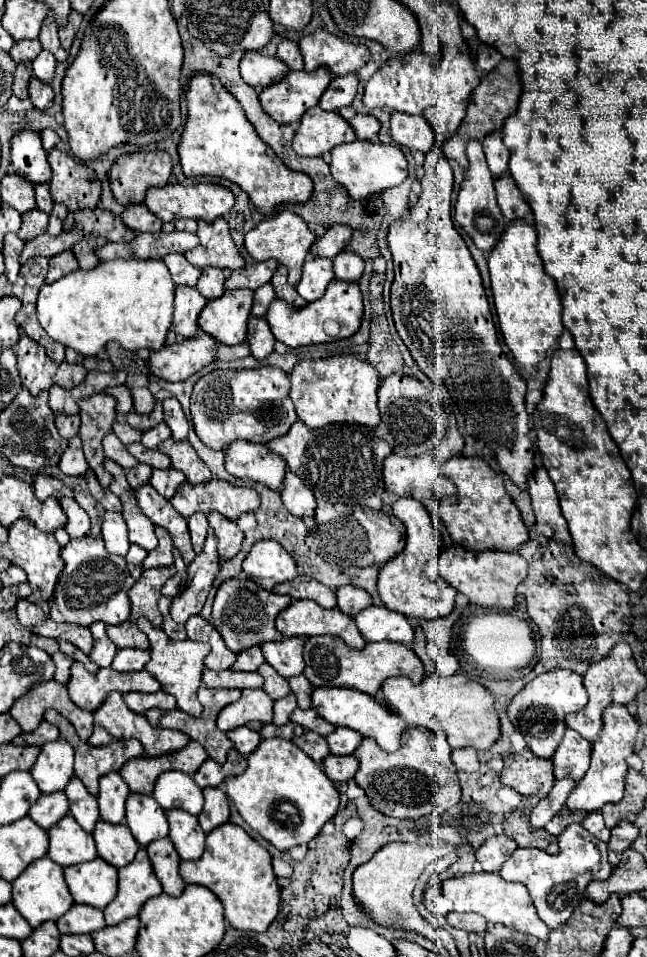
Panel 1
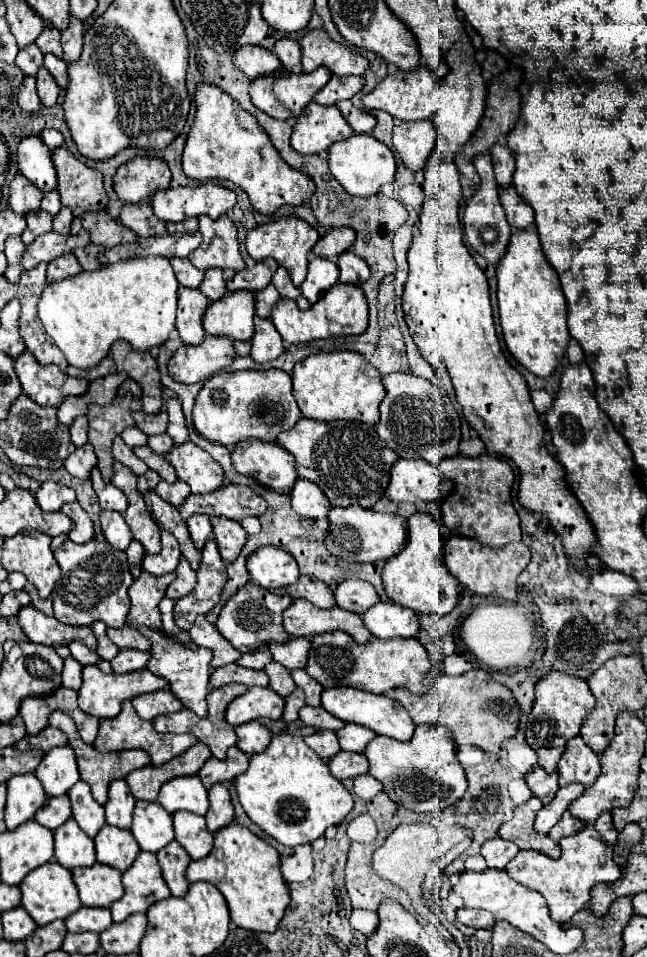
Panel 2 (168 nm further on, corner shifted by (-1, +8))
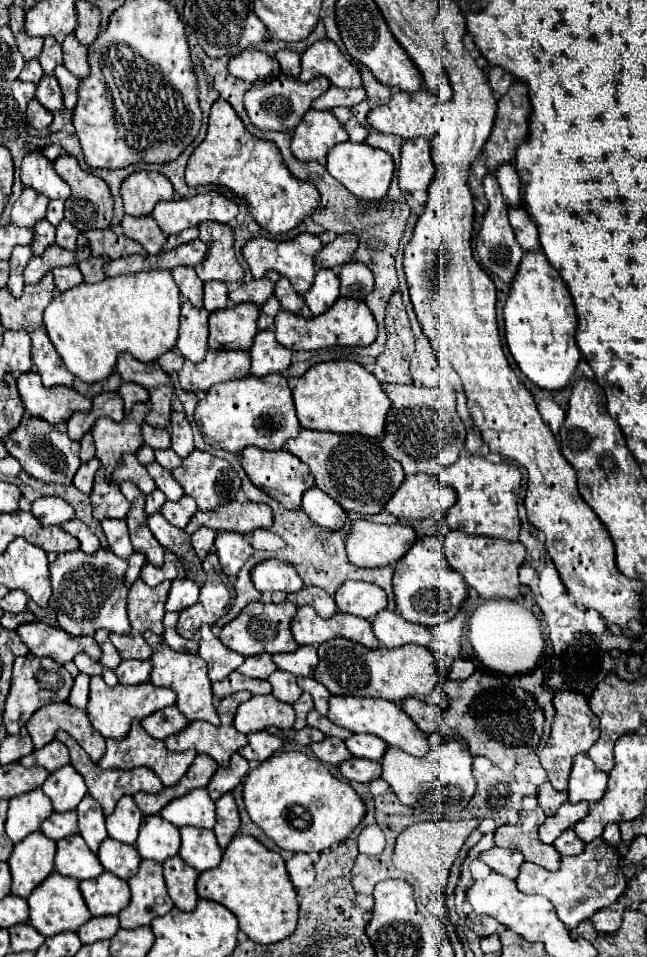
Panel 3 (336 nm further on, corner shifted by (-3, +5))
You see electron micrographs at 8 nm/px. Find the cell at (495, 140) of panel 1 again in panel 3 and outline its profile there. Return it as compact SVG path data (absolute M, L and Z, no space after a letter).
M505 162L497 168L497 180L503 190L503 198L507 206L521 206L521 180L519 174L515 172L511 162Z

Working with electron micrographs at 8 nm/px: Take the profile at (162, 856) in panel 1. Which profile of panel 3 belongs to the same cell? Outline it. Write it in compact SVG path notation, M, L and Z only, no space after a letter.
M173 856L167 862L163 862L163 870L165 870L165 882L173 904L179 910L191 912L197 906L197 898L199 898L195 890L199 872L187 866L179 856Z

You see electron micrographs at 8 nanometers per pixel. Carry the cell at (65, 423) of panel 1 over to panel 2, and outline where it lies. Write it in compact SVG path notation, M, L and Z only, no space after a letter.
M77 417L77 421L69 425L69 433L71 433L71 441L75 443L75 447L85 445L87 443L87 417Z

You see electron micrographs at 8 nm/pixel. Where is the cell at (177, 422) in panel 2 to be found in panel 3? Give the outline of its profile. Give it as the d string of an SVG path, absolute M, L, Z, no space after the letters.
M173 412L171 414L171 424L169 424L169 434L171 434L171 448L181 456L187 458L195 448L193 448L193 434L191 426L185 418L183 412Z

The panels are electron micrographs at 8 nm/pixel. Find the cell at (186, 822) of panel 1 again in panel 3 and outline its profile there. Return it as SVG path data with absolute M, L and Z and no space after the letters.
M183 826L179 832L181 832L179 856L183 858L185 864L195 868L199 874L219 866L223 850L219 848L213 830Z

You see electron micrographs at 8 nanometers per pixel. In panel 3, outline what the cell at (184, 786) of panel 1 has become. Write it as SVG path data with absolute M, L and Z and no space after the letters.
M205 788L193 790L161 810L161 816L177 828L213 828L215 826L215 802L209 798Z

